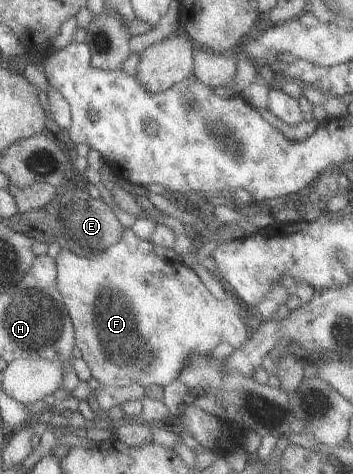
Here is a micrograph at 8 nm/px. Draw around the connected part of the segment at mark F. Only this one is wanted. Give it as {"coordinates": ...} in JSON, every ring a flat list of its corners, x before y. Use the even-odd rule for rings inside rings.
{"coordinates":[[123,228,121,239,117,243,113,243,111,247,103,249,101,253,84,258,67,249,67,246,63,246,63,249,54,260,57,272,56,283,63,298,64,306,67,308,67,313,73,323,75,345,82,351,82,359,85,360,91,370,92,377,95,377,101,386,127,387,132,383,138,383,145,388,151,385,165,387,165,385,179,379,179,373,183,371,183,367,187,367,187,359,191,359,191,355,211,355,213,349,223,342,229,343,234,349,239,349,251,335,250,323,243,321,247,308,233,294,228,294,225,299,217,299,205,287,205,284,193,269,189,269,179,260,171,262,162,260,158,255,155,255,154,245,150,241,137,237,131,228]]}

